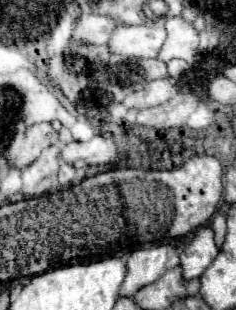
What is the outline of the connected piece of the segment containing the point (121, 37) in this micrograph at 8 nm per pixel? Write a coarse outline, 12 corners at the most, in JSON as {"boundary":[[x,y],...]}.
{"boundary":[[124,25],[114,31],[112,53],[158,57],[162,25]]}

